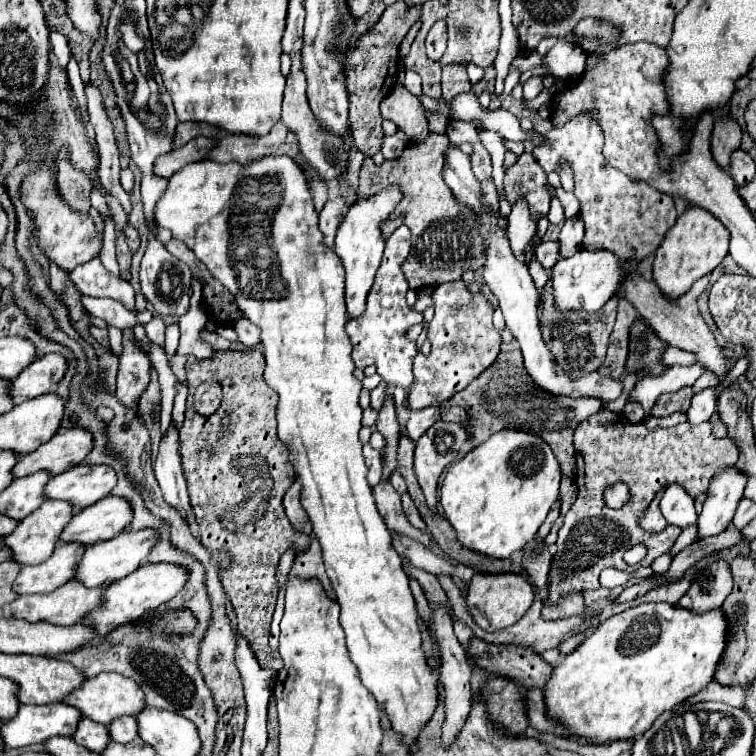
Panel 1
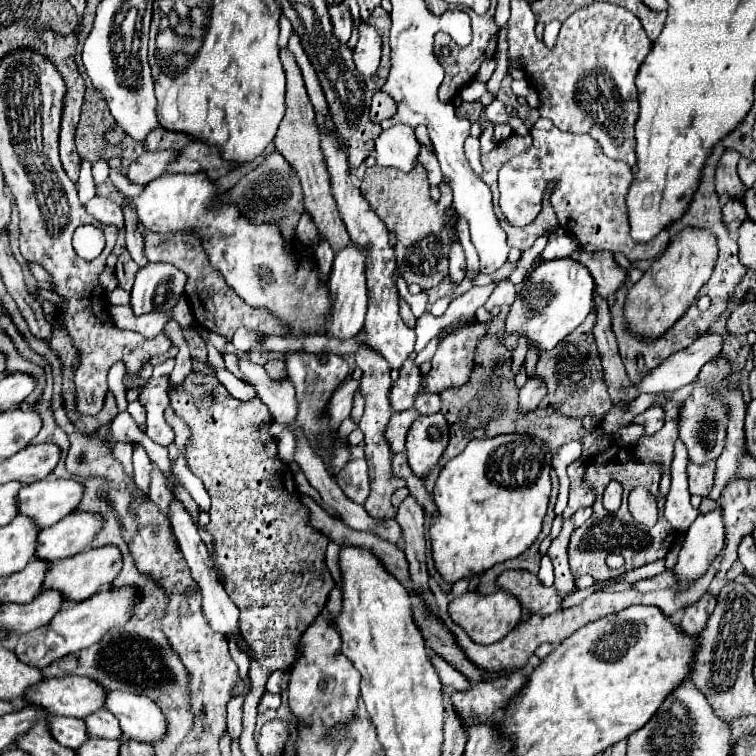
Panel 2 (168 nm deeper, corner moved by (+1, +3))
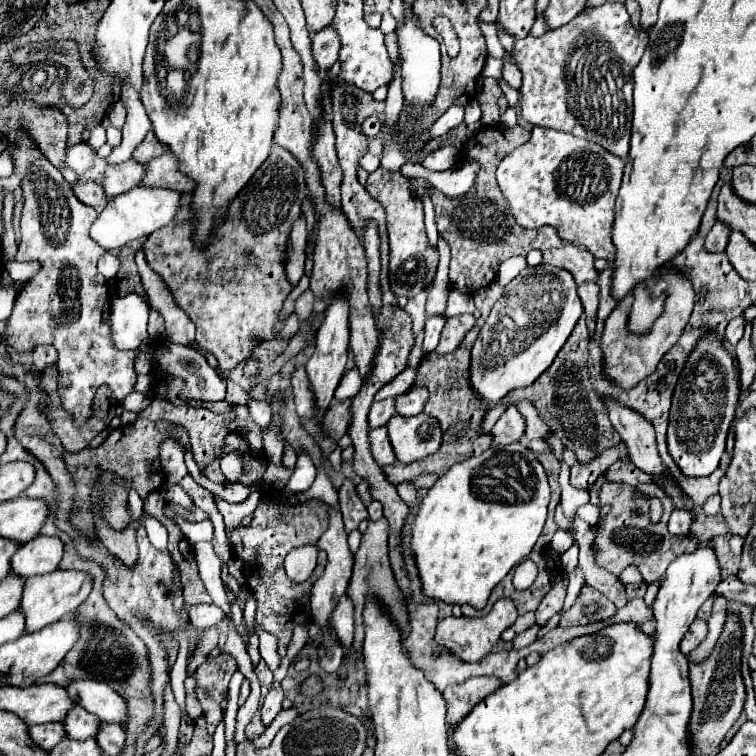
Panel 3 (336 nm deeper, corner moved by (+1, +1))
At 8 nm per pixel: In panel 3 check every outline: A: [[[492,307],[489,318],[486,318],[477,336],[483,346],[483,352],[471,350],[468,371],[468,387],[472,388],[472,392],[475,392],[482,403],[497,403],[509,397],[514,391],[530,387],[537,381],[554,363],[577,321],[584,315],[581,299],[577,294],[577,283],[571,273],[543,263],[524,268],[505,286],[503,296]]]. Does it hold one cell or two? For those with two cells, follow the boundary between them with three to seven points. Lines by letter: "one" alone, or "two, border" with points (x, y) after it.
A: one

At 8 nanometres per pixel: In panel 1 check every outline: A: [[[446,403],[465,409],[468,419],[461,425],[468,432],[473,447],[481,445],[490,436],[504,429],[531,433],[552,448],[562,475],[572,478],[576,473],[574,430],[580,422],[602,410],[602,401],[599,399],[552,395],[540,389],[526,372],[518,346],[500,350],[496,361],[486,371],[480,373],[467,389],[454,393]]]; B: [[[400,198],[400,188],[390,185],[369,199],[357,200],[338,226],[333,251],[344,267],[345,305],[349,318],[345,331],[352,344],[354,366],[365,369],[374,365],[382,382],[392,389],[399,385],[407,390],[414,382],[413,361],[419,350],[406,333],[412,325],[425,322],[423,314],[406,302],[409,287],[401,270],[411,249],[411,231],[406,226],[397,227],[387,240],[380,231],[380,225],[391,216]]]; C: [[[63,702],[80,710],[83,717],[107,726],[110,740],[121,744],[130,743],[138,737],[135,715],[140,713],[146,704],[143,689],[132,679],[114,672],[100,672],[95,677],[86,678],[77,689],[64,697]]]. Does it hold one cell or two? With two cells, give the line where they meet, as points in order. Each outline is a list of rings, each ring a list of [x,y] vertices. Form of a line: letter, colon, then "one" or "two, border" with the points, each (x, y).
A: one
B: two, border (385, 240), (379, 267), (367, 292), (364, 311), (359, 316), (349, 318)
C: two, border (134, 717), (126, 714), (117, 716), (109, 726)

